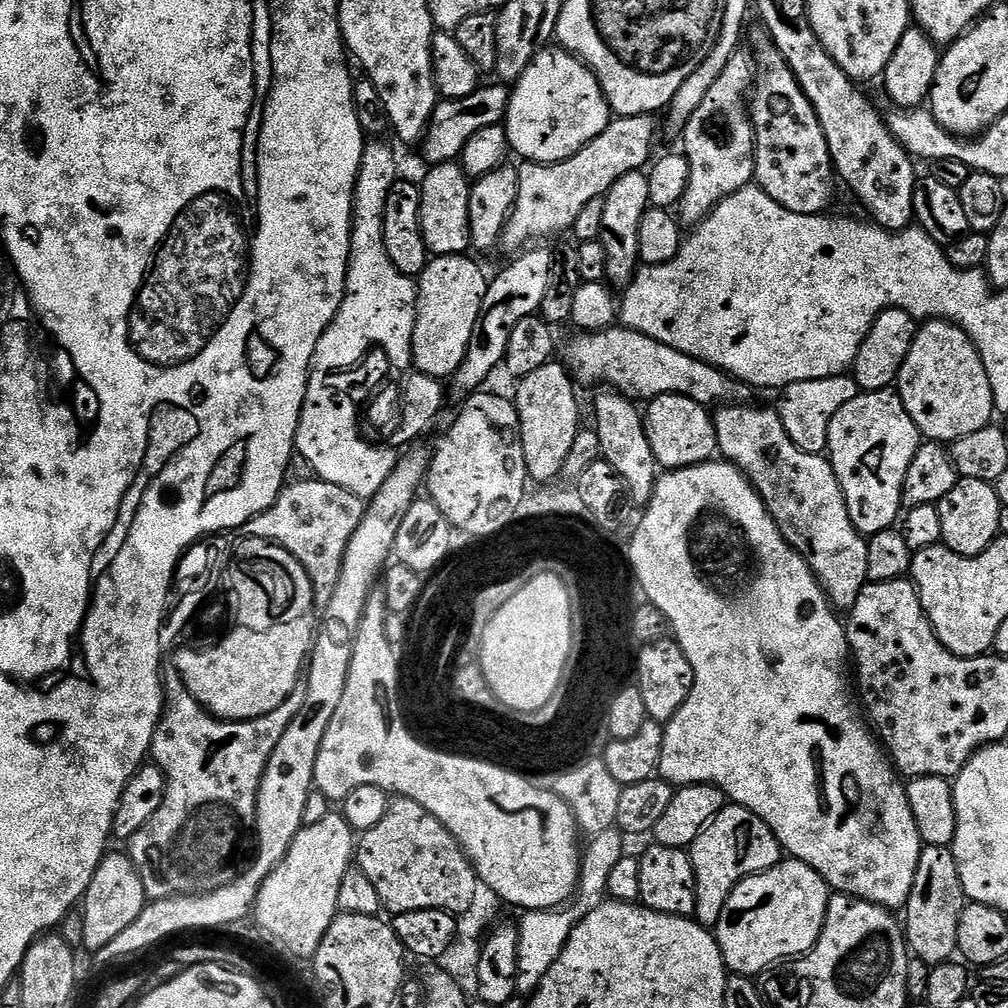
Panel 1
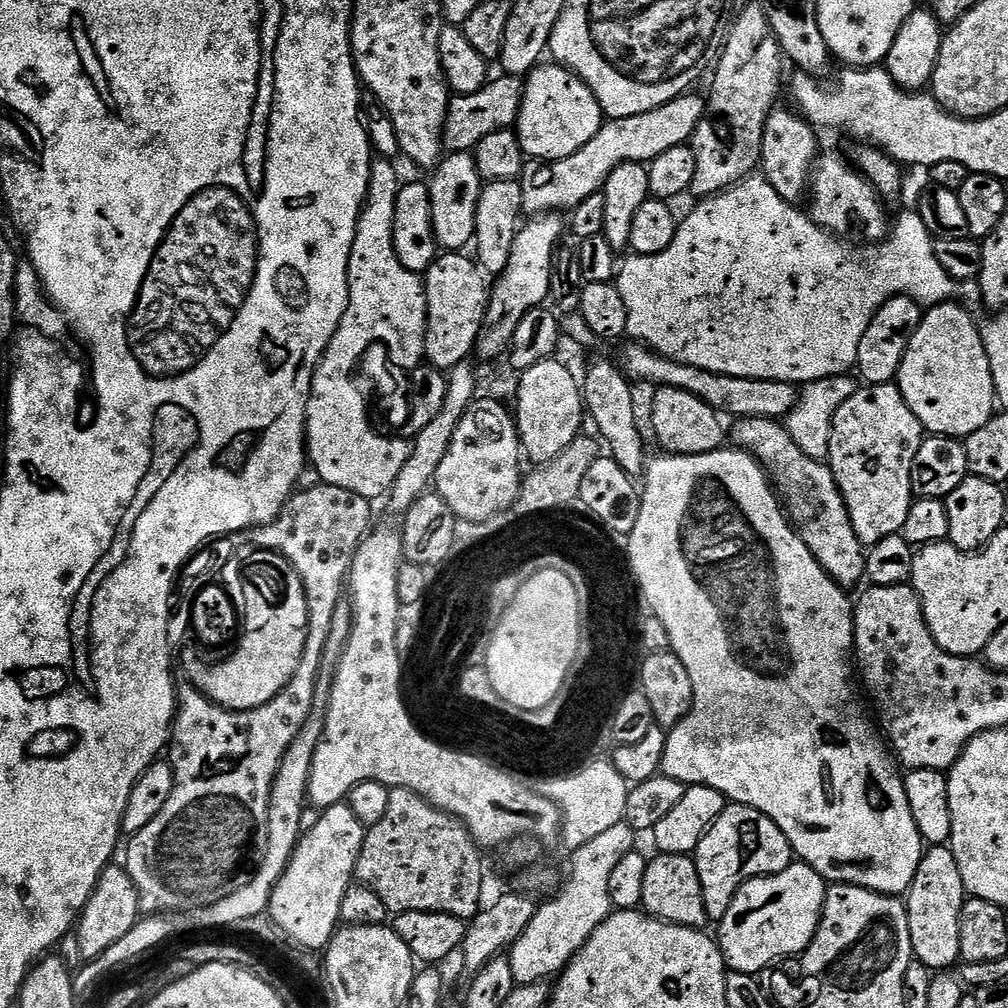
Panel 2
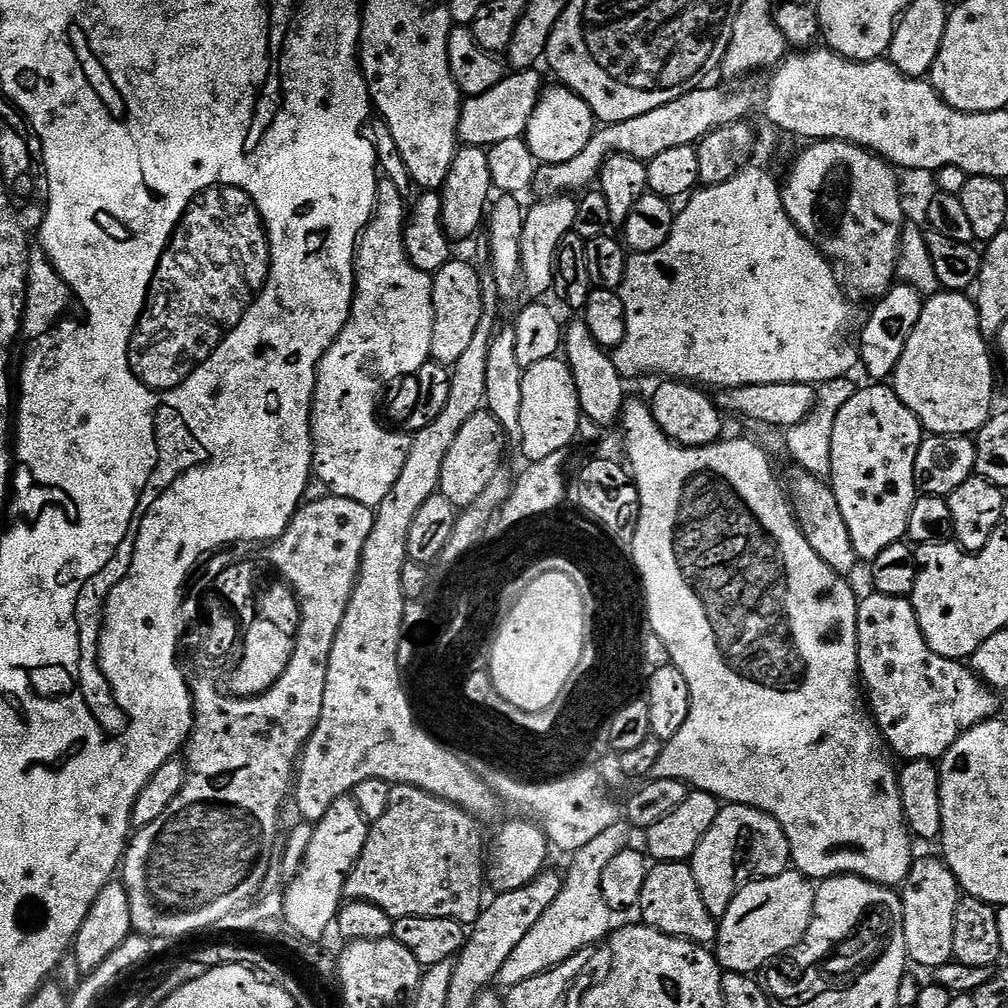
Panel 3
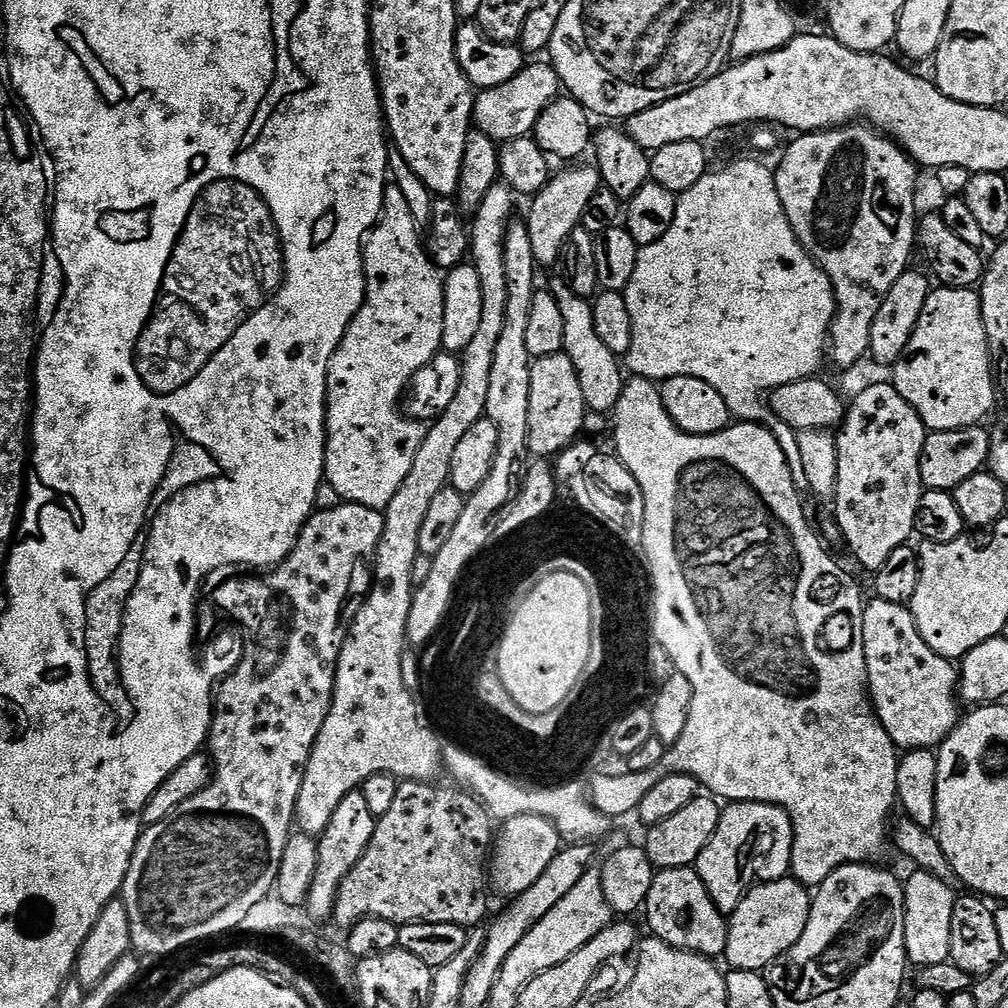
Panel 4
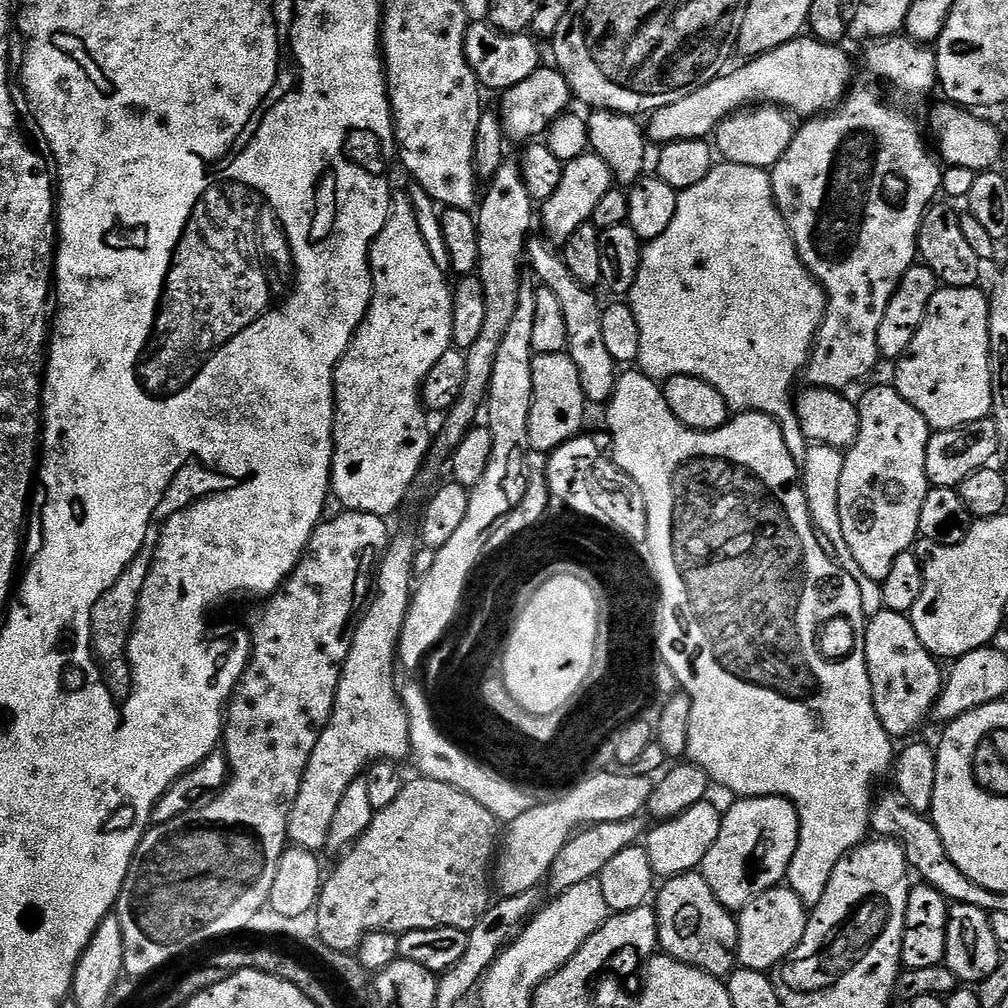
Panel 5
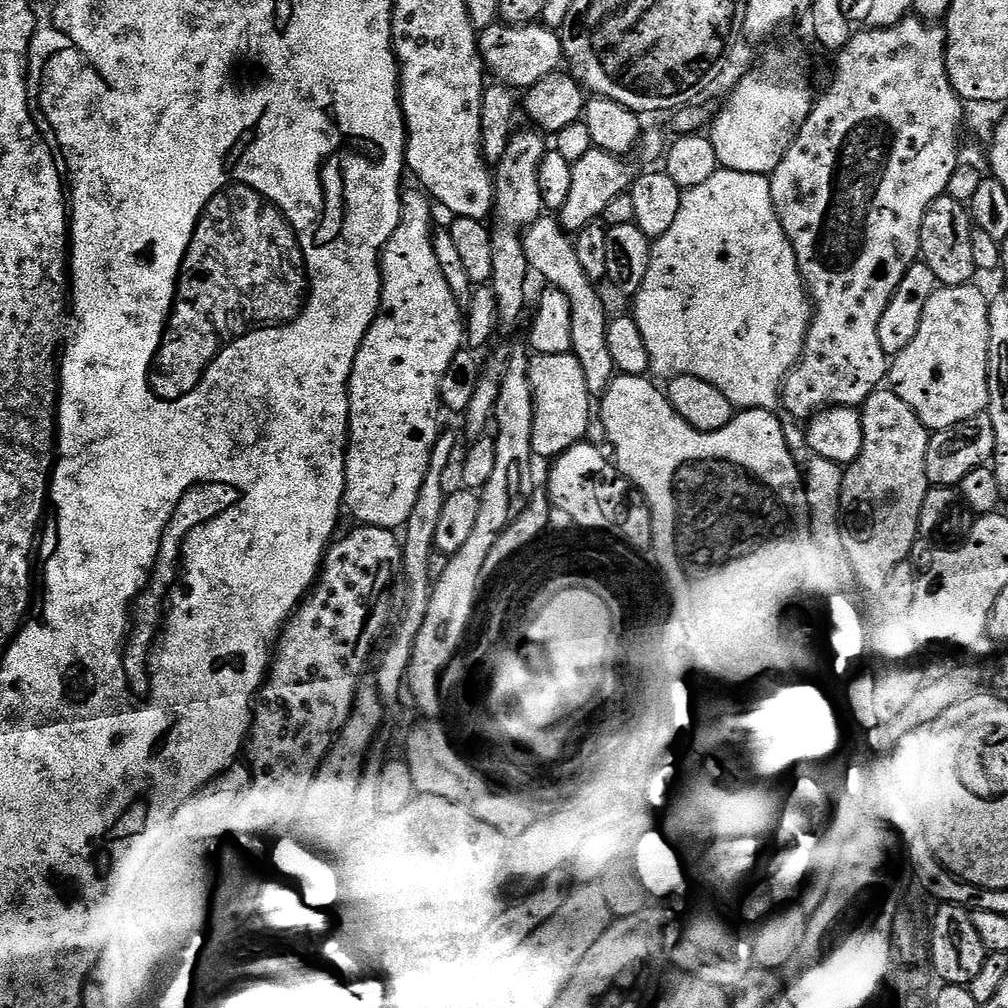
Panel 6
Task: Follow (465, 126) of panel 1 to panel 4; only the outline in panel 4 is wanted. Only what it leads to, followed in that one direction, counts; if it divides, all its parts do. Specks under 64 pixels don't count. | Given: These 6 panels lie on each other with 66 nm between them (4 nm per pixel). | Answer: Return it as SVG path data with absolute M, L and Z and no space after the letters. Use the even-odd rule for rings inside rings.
M525 63L523 70L514 78L510 78L510 82L502 82L502 86L483 89L476 96L476 104L472 107L475 127L497 142L531 137L535 133L538 118L562 92L560 79L551 63L543 63Z

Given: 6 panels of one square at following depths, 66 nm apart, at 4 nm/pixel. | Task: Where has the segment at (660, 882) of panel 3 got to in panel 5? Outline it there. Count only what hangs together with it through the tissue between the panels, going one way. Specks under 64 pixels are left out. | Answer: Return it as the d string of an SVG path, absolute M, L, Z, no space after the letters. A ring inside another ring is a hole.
M699 871L669 876L659 885L654 896L659 947L663 955L673 956L712 976L727 977L737 967L737 917L714 898L714 890Z

